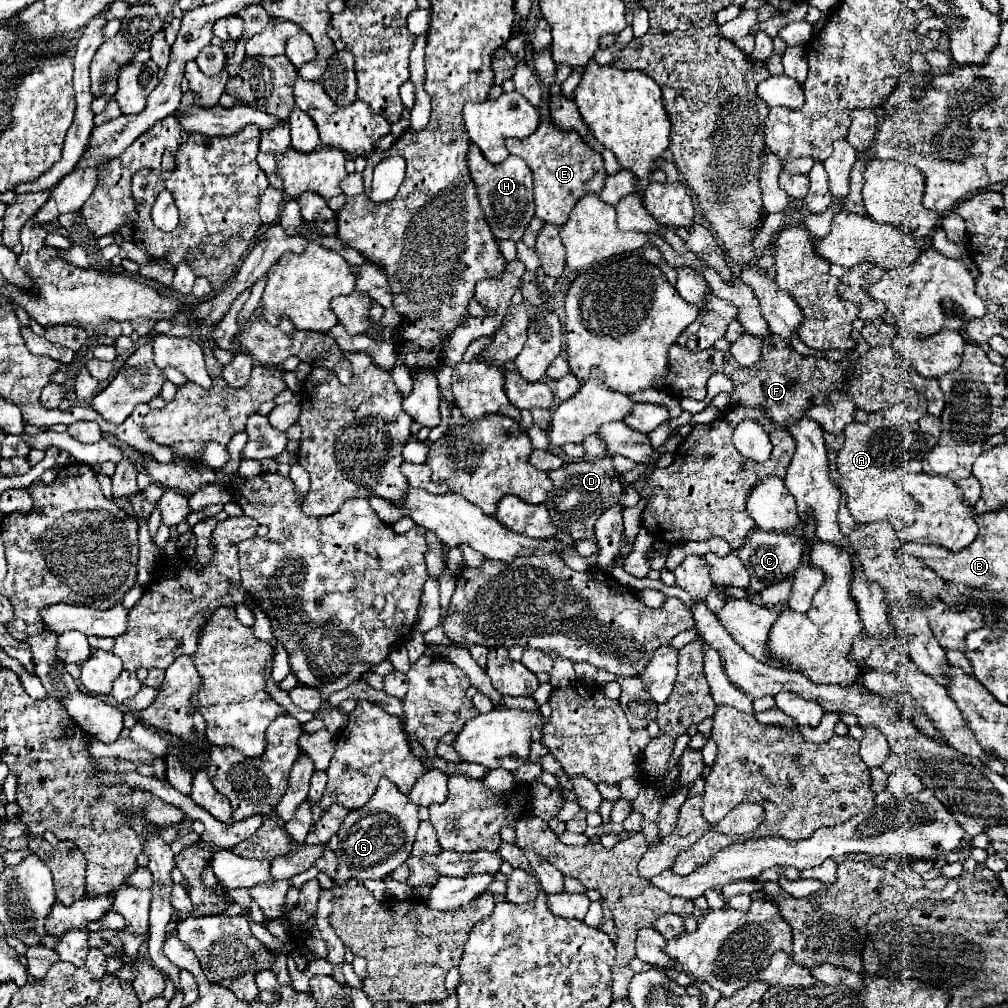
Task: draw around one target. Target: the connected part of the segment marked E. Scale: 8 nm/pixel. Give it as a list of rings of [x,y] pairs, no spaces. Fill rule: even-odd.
[[[542,123],[528,139],[508,139],[506,149],[522,157],[532,169],[534,177],[534,205],[536,217],[556,227],[568,221],[574,203],[588,193],[598,193],[606,181],[602,155],[580,139],[576,131],[560,131],[552,123]]]

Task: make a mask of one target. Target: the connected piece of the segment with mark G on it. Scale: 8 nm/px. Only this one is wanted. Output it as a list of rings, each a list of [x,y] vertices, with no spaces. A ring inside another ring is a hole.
[[[382,777],[372,801],[360,809],[350,811],[338,829],[338,873],[334,885],[342,885],[348,879],[364,881],[384,879],[386,875],[390,875],[408,859],[418,825],[418,805],[410,803],[410,799],[404,797],[392,781]]]

